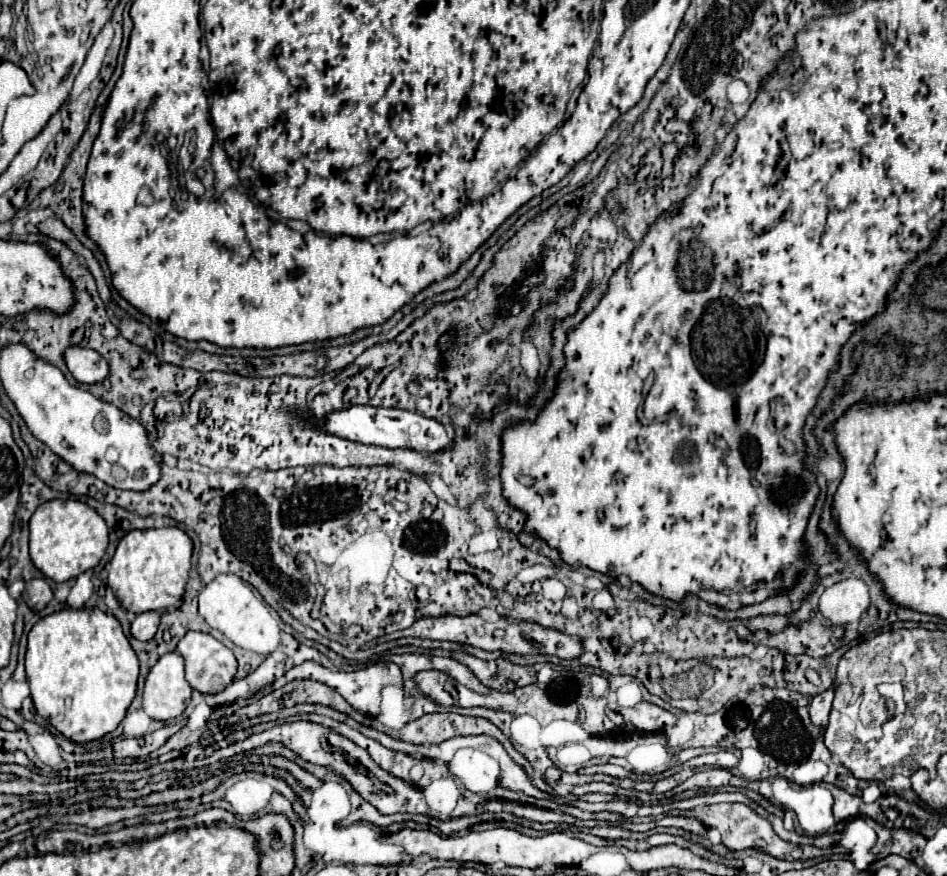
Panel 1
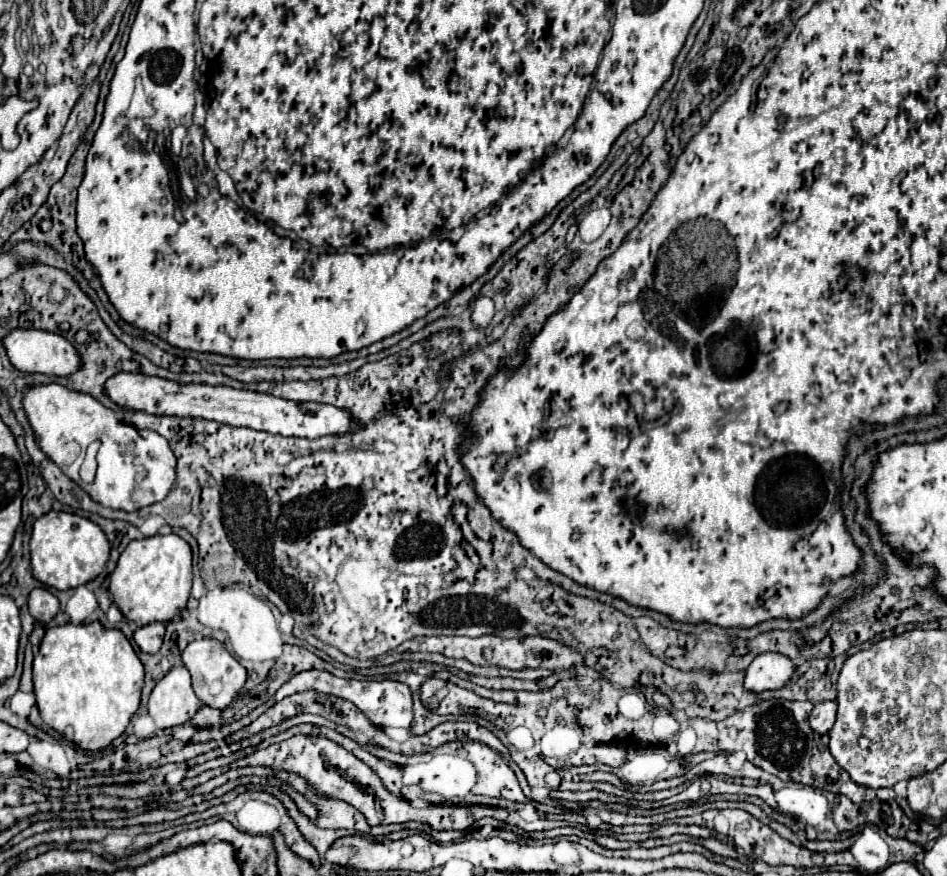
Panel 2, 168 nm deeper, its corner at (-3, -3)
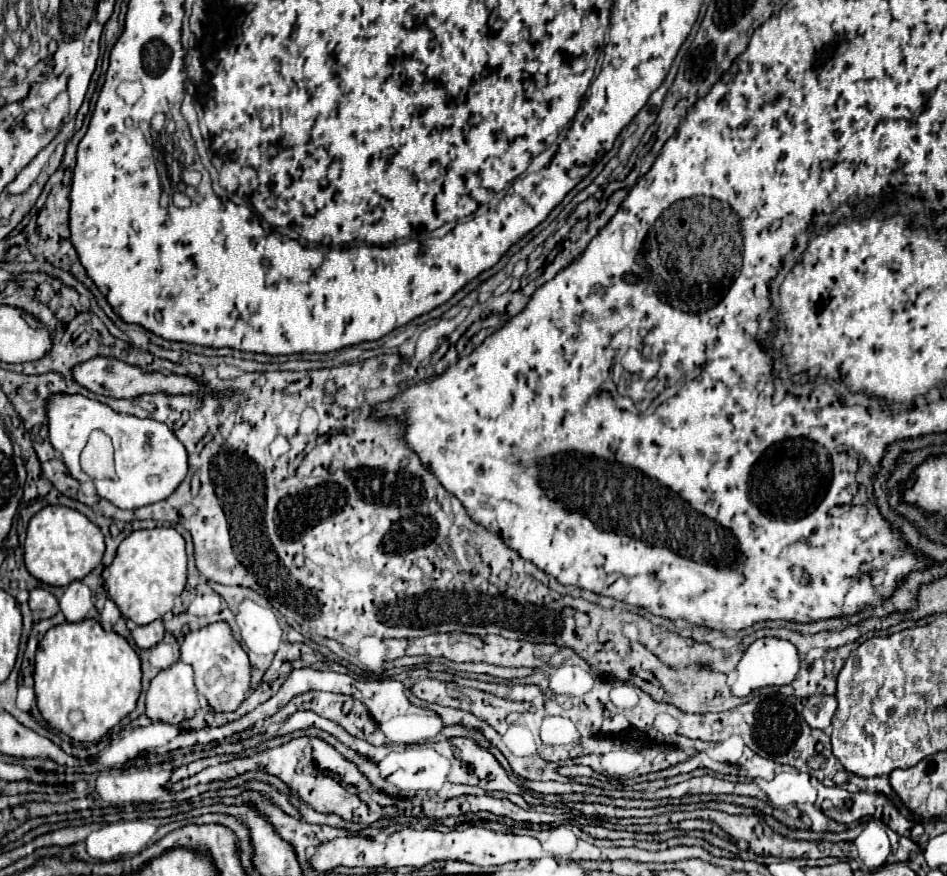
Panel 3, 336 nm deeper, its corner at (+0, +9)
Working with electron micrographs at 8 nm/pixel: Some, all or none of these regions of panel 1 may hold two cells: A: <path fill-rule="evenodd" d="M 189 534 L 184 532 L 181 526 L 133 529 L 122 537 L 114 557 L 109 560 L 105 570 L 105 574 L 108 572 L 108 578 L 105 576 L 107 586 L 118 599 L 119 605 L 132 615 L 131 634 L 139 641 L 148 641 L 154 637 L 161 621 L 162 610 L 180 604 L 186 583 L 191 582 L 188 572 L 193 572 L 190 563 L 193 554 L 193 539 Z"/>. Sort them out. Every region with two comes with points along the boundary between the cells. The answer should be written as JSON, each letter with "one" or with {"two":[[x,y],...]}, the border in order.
{"A":{"two":[[161,611],[150,609],[132,616]]}}

